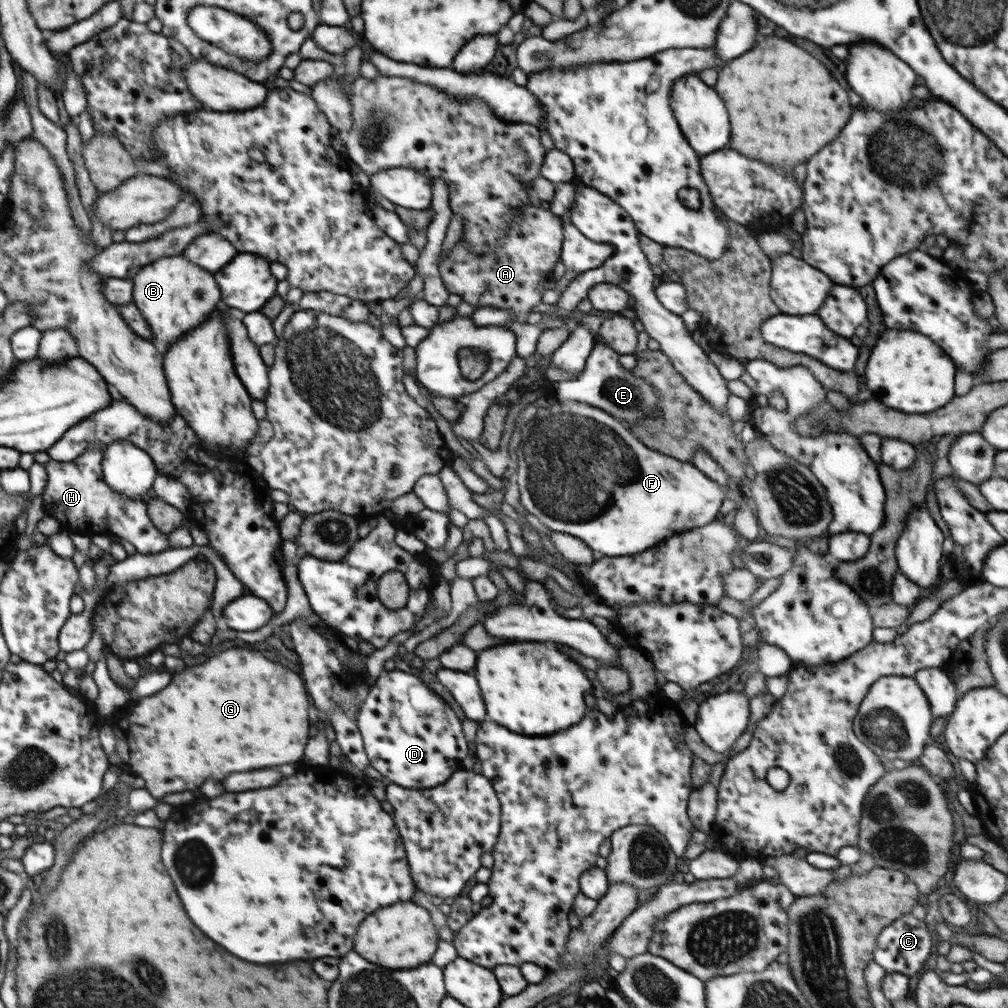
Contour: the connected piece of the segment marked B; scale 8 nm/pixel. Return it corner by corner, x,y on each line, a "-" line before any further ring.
182,255
160,257
142,265
133,277
133,304
142,312
153,330
153,337
166,346
176,344
181,336
189,335
198,324
204,324
216,310
219,284
214,276

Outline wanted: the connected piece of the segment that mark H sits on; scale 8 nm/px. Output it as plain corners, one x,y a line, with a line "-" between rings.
94,446
88,451
83,452
80,457
74,459
74,462
48,461
44,464
48,473
48,481
42,493
43,507
45,514
55,518
61,525
62,530
79,534
80,536
92,537
95,534
100,536
118,537
128,541
136,547
136,551
142,555
160,554
161,552
171,550
171,543
166,535
156,528
148,516
148,505
146,501
132,500
124,498
118,492
114,492
105,480
104,468
104,448

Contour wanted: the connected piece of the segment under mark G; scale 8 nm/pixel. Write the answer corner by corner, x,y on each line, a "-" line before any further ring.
230,648
176,674
174,682
152,696
139,699
132,710
124,706
119,714
99,718
102,725
111,727
115,734
115,754
120,758
118,767
121,772
144,779
146,790
157,800
162,800
165,794
196,790
208,778
224,780
232,772
296,762
304,756
308,742
308,706
308,694
298,674
270,662
256,650

